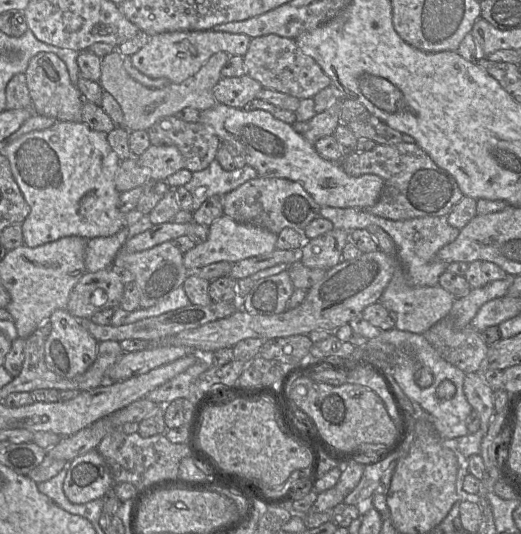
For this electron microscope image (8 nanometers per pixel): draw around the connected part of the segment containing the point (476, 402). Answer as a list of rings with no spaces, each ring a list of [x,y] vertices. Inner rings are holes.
[[[479,372],[466,373],[463,390],[467,401],[479,415],[480,429],[484,436],[495,414],[494,391],[484,380],[482,373]]]

